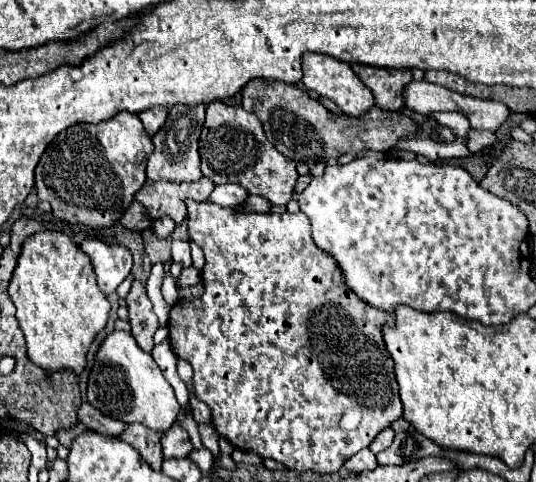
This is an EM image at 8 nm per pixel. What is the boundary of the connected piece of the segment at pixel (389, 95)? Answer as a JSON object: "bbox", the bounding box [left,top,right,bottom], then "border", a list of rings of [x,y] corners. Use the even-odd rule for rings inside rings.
{"bbox":[351,64,413,110],"border":[[[351,64],[351,68],[371,88],[377,106],[381,104],[387,110],[403,108],[403,90],[413,80],[411,70],[385,70],[361,64]]]}

